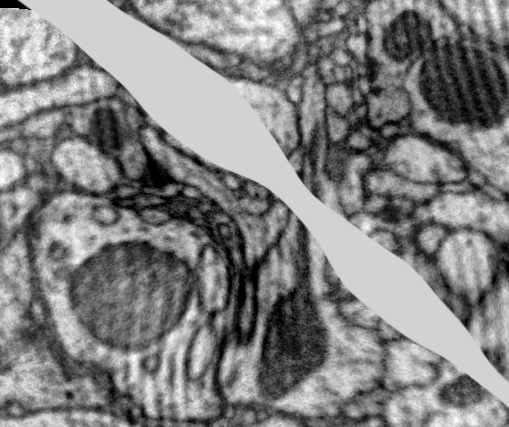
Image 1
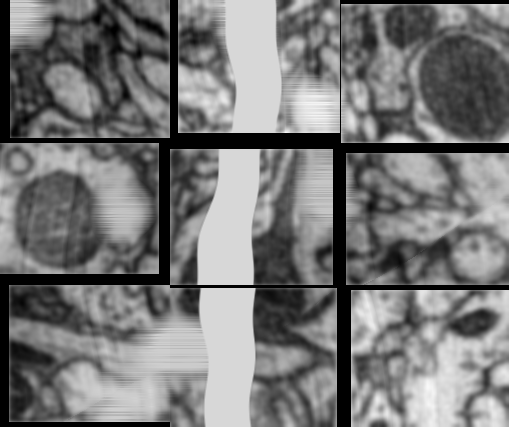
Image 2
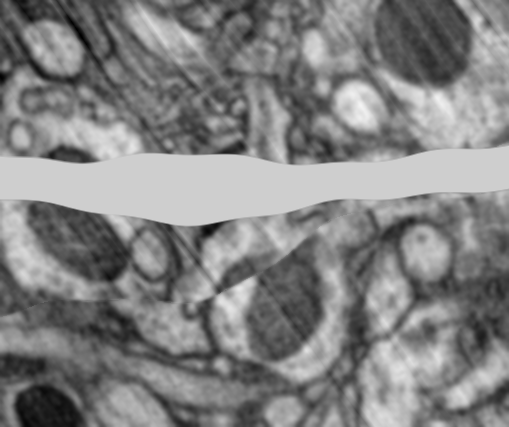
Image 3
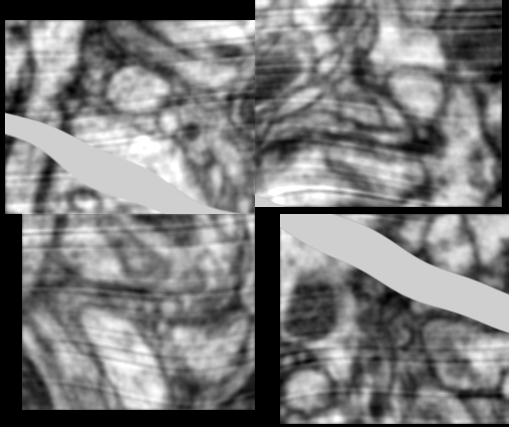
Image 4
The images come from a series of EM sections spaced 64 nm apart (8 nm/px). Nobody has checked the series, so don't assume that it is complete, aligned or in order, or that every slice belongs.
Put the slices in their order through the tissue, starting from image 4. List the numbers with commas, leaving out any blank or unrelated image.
4, 3, 2, 1

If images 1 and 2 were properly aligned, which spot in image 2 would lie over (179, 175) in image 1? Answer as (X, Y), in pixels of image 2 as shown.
(154, 113)

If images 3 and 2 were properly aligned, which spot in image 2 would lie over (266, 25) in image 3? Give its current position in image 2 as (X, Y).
(323, 49)

